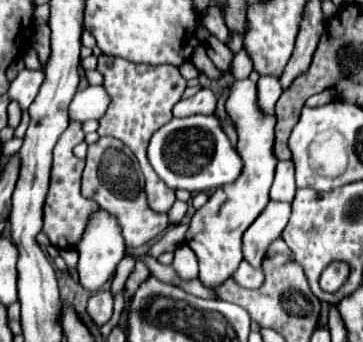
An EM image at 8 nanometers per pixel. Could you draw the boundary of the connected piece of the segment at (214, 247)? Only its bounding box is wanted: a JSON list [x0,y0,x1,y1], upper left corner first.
[186,80,276,288]

